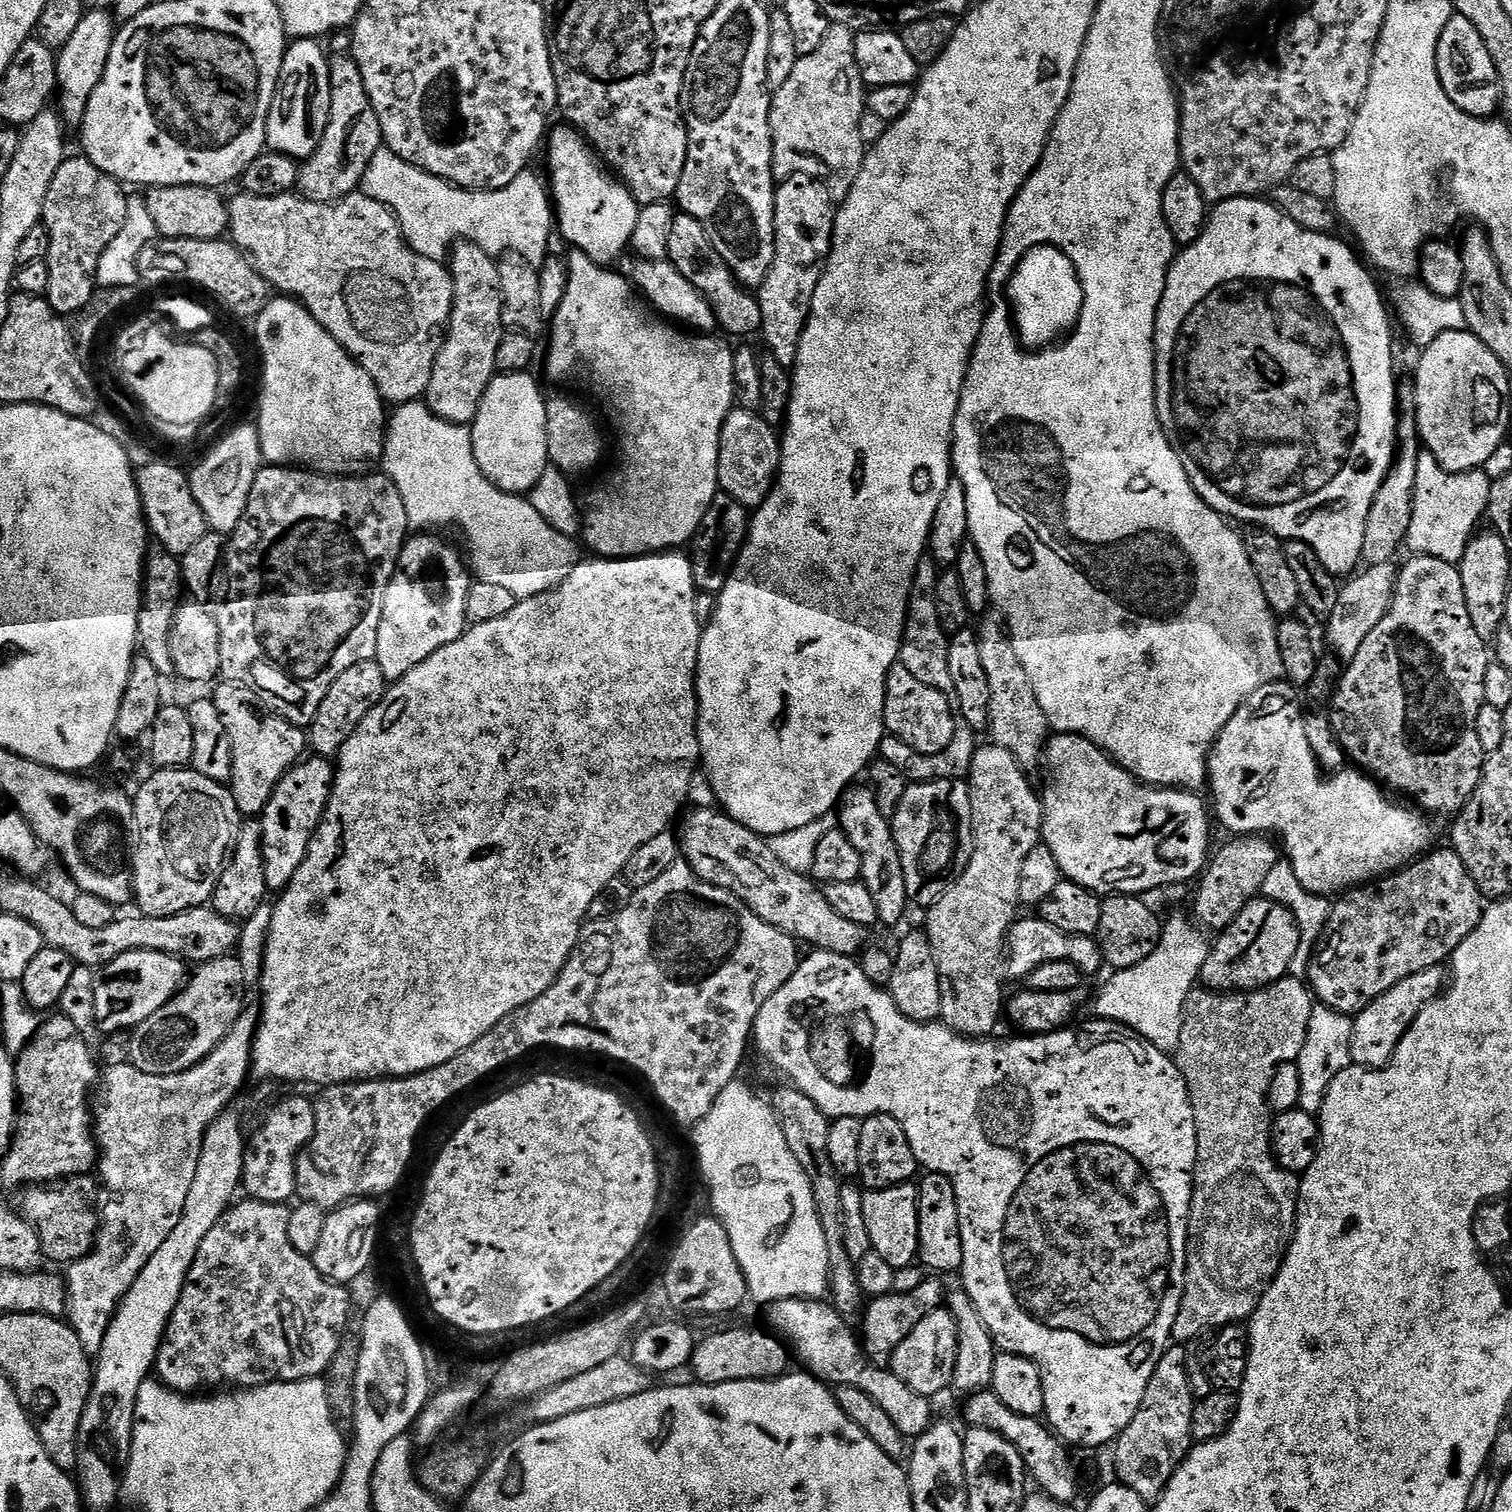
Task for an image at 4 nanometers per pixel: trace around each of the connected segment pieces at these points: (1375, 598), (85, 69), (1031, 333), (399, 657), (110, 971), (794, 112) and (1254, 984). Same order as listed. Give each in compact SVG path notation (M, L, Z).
M1395 563L1369 564L1363 570L1357 571L1341 587L1338 602L1334 605L1332 613L1326 618L1328 644L1333 648L1329 649L1344 662L1352 660L1354 654L1358 654L1362 642L1366 642L1366 634L1370 634L1370 630L1374 630L1374 626L1378 626L1378 622L1382 622L1389 606L1392 605L1392 595L1396 589L1398 568Z
M85 11L70 40L56 52L58 100L60 96L58 115L65 125L79 126L83 124L86 118L86 106L90 106L90 94L94 94L98 82L102 82L102 74L106 74L106 62L112 44L116 40L117 31L117 25L109 11Z
M1032 252L1032 256L1028 256L1028 260L1024 260L1024 277L1021 280L1021 304L1025 307L1023 311L1017 311L1015 329L1021 334L1024 340L1028 340L1028 344L1044 344L1044 340L1052 340L1052 336L1056 336L1056 332L1060 332L1060 328L1069 325L1073 317L1080 317L1076 313L1076 283L1080 280L1078 276L1072 276L1072 268L1068 268L1068 261L1064 260L1064 256L1056 256L1056 252Z
M416 534L404 541L396 573L386 590L382 622L378 622L375 660L382 666L385 681L401 680L418 662L426 662L442 646L450 646L466 630L466 594L473 577L465 557L440 536Z
M131 952L122 954L122 958L114 958L114 962L104 965L95 973L93 982L94 988L94 1010L96 1011L95 1027L101 1028L101 1033L123 1032L125 1030L134 1030L150 1014L154 1014L166 1002L171 1000L177 992L180 991L186 980L185 961L178 956L172 956L170 953L162 952Z
M832 24L818 50L814 50L814 54L801 56L790 78L786 78L786 82L771 93L772 175L777 181L794 174L813 176L825 184L832 199L837 202L843 202L850 194L866 155L866 145L859 134L859 120L866 111L866 85L858 70L855 45L856 32L853 29Z
M1265 898L1250 901L1242 910L1242 914L1238 914L1238 918L1234 918L1231 926L1225 928L1215 939L1200 971L1199 983L1205 989L1225 994L1254 992L1257 988L1265 988L1285 979L1289 975L1288 967L1294 960L1295 951L1298 950L1300 943L1299 928L1294 914L1286 906Z

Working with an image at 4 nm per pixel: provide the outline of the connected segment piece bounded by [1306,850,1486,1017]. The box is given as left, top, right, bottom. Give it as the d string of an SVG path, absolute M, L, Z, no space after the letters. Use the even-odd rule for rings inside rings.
M1429 851L1391 876L1361 884L1343 893L1331 905L1328 924L1312 953L1306 977L1313 997L1323 1007L1355 1017L1357 1012L1370 1006L1374 998L1386 994L1390 986L1398 986L1402 978L1418 974L1418 970L1441 967L1478 926L1486 904L1478 886L1474 886L1474 878L1470 878L1470 870L1462 866L1462 858L1458 858L1456 852L1436 851Z

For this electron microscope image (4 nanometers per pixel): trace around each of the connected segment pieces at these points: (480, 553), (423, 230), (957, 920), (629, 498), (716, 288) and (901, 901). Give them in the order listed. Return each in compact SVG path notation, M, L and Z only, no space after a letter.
M420 400L401 404L393 412L396 413L393 416L391 413L384 434L382 468L394 486L398 486L398 494L402 494L402 506L406 506L409 525L416 530L444 530L440 528L447 524L461 528L468 539L466 556L475 579L503 586L516 596L517 601L529 600L558 587L582 559L582 553L576 549L577 541L550 526L534 510L528 498L515 492L504 492L494 486L486 474L482 474L474 458L471 427L438 418L429 410L427 403Z
M381 147L374 158L370 158L370 166L366 166L366 174L360 183L363 195L369 196L374 202L386 206L396 215L396 225L404 241L411 246L422 258L447 261L453 244L468 240L474 246L480 246L493 258L500 258L505 253L520 255L533 266L540 266L548 256L548 239L554 231L554 204L550 199L549 189L532 173L525 170L510 182L510 186L498 190L473 190L471 188L457 188L448 181L432 176L415 168L410 162L398 158L386 147Z
M991 742L981 743L976 749L974 758L970 762L970 770L967 774L968 793L970 794L970 806L972 807L972 826L976 833L974 838L974 850L970 862L966 866L966 870L962 870L962 874L946 891L939 896L932 907L927 909L928 925L926 931L928 933L928 941L934 950L934 962L938 962L938 974L940 975L940 985L942 986L942 1010L940 1011L940 1020L952 1032L957 1032L960 1036L969 1038L988 1038L993 1035L992 1032L999 1026L1000 1020L1002 1024L1002 1013L1006 1008L1006 991L1004 992L1003 980L1006 980L1006 945L1008 942L1008 931L1012 929L1013 924L1018 919L1016 911L1022 908L1020 902L1020 887L1022 886L1022 862L1026 862L1026 854L1030 854L1030 850L1034 850L1037 844L1042 840L1042 829L1044 826L1044 806L1041 797L1032 789L1032 784L1028 781L1029 773L1017 762L1014 754L1010 754L1010 750L1002 750L1002 746Z
M572 250L566 257L568 269L568 285L566 294L558 306L556 315L550 320L552 341L548 344L548 376L552 380L577 380L585 384L598 399L604 403L612 424L616 427L616 440L620 443L620 456L624 461L620 468L609 474L588 496L588 501L582 504L582 539L593 548L595 555L600 558L631 558L646 556L665 550L676 550L687 545L692 535L698 530L710 502L718 494L720 487L718 478L719 434L727 415L736 404L734 390L734 348L728 345L727 339L719 340L716 334L689 334L681 330L675 323L657 314L641 297L637 289L630 283L627 275L619 276L608 266L595 264L586 254Z
M677 211L674 222L670 226L670 242L668 243L668 254L666 257L671 264L710 302L710 306L716 315L717 325L729 332L732 336L752 336L760 332L762 326L762 310L760 309L759 299L744 285L739 284L736 276L722 262L718 250L706 238L706 230L702 230L702 222L690 218L690 214Z
M849 787L840 797L838 805L838 827L850 838L854 850L858 850L858 858L862 858L860 880L870 890L874 902L878 902L880 924L896 924L910 908L906 894L906 878L902 874L902 858L898 854L898 846L894 842L890 820L883 816L878 808L876 792L873 787Z

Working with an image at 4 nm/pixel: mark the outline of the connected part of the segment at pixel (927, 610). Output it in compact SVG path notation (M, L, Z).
M921 558L914 570L914 578L908 595L908 609L904 619L904 637L900 643L900 658L902 666L906 666L919 682L926 683L941 691L948 700L957 699L953 678L949 669L949 633L944 631L942 622L938 618L938 605L934 602L934 590L938 590L938 578L941 569L935 560Z

